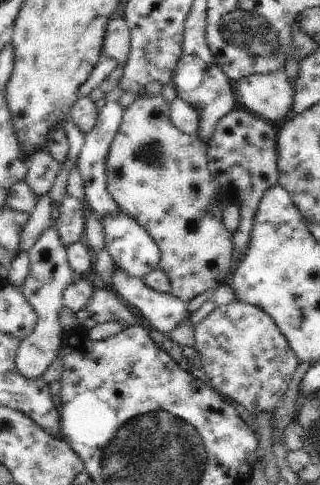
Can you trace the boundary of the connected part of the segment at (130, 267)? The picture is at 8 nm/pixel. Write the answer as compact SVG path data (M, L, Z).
M122 210L104 215L105 247L113 263L132 277L143 278L158 267L160 250L144 227Z

